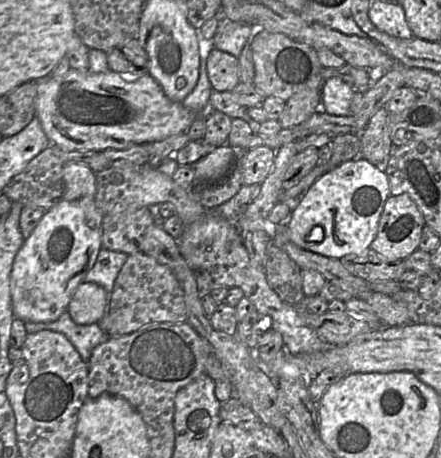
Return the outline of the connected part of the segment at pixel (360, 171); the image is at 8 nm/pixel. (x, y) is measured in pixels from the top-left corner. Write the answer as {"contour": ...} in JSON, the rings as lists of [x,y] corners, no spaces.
{"contour":[[[362,157],[342,163],[319,178],[291,213],[289,240],[299,248],[329,258],[360,256],[378,231],[384,205],[390,196],[386,173]]]}

